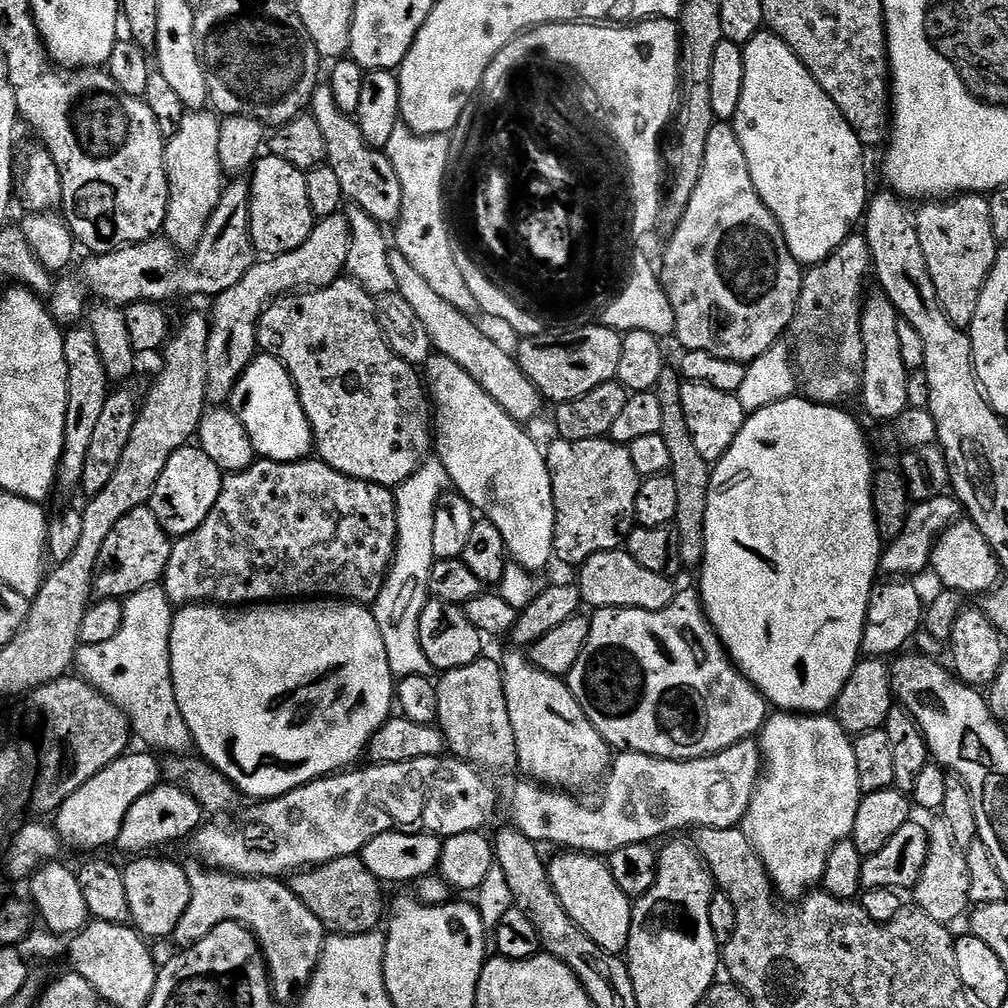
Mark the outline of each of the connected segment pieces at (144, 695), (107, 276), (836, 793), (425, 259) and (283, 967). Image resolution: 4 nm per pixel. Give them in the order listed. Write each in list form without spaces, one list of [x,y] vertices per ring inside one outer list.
[[[160,584],[125,596],[122,603],[124,609],[118,634],[107,642],[81,644],[76,650],[75,667],[96,691],[114,702],[122,714],[126,714],[132,735],[144,743],[141,745],[160,754],[189,755],[194,748],[192,735],[190,726],[186,726],[186,718],[182,718],[182,710],[178,710],[178,698],[174,698],[170,666],[170,630],[174,606],[169,603]]]
[[[240,178],[233,179],[225,187],[219,206],[214,214],[210,214],[202,242],[198,242],[195,252],[187,258],[182,259],[172,243],[163,238],[153,238],[142,244],[127,244],[125,248],[113,252],[89,255],[89,260],[80,268],[80,276],[65,275],[60,278],[65,280],[57,279],[51,289],[50,311],[56,323],[61,326],[79,325],[86,316],[88,292],[93,292],[101,301],[127,306],[139,300],[169,302],[175,296],[215,298],[230,290],[230,286],[238,286],[246,270],[250,270],[254,263],[248,189],[249,185]]]
[[[777,711],[769,715],[758,733],[763,760],[760,779],[742,821],[742,831],[756,848],[764,869],[778,889],[779,895],[799,901],[809,890],[823,881],[828,855],[854,830],[860,809],[858,762],[854,758],[854,740],[838,721],[828,714],[797,714]]]
[[[401,122],[390,142],[386,142],[383,152],[390,158],[390,166],[394,166],[394,174],[398,174],[398,183],[402,185],[402,210],[394,225],[394,248],[426,278],[434,294],[446,298],[446,302],[462,310],[462,314],[475,317],[476,299],[470,294],[470,286],[466,286],[466,278],[462,278],[462,270],[458,270],[457,249],[452,248],[448,216],[444,213],[444,179],[448,176],[448,159],[452,156],[452,144],[448,140],[451,139],[447,135],[415,136]]]
[[[199,862],[187,865],[190,878],[190,906],[171,934],[181,949],[194,946],[222,922],[238,922],[256,936],[272,982],[272,995],[282,1006],[295,1005],[308,988],[324,949],[326,930],[280,878],[234,876]]]

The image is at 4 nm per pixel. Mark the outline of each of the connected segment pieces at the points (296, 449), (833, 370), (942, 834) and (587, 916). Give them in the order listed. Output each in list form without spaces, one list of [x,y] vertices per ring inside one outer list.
[[[267,354],[252,357],[230,397],[230,407],[246,426],[257,457],[274,462],[298,462],[313,455],[312,427],[296,394],[288,372],[280,360]]]
[[[860,234],[845,238],[838,250],[804,272],[802,290],[790,329],[794,367],[803,399],[836,406],[841,403],[843,396],[855,397],[859,393],[860,374],[864,371],[864,283],[870,280],[871,272],[870,246]]]
[[[946,822],[928,828],[928,853],[922,866],[922,874],[914,889],[915,907],[921,908],[934,922],[952,926],[955,920],[965,919],[972,899],[970,898],[970,866],[967,855],[954,842],[950,826]]]
[[[571,850],[556,854],[548,864],[548,877],[552,883],[554,894],[558,894],[558,902],[562,902],[562,910],[574,918],[574,922],[602,950],[620,954],[627,949],[630,938],[630,922],[632,921],[633,901],[614,882],[614,874],[610,874],[607,863],[601,857],[581,854]]]

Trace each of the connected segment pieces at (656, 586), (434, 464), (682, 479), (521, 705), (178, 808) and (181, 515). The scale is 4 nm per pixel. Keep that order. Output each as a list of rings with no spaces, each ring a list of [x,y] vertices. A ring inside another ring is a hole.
[[[617,550],[614,552],[599,552],[591,556],[588,561],[579,565],[580,599],[585,605],[589,604],[589,609],[597,608],[641,608],[657,612],[666,606],[676,596],[677,585],[669,577],[662,574],[653,574],[650,570],[645,570],[643,566],[638,566],[634,558],[630,558],[627,550]]]
[[[429,458],[406,482],[395,489],[396,497],[396,556],[388,569],[382,590],[375,604],[371,605],[378,630],[382,630],[382,646],[386,646],[386,658],[393,662],[399,660],[424,660],[422,646],[418,638],[421,601],[408,600],[408,596],[428,596],[428,579],[434,563],[432,554],[432,531],[434,514],[441,496],[449,491],[450,481],[439,459]]]
[[[666,370],[662,378],[658,378],[654,389],[658,402],[662,402],[662,430],[660,436],[666,438],[666,447],[670,450],[670,462],[672,470],[670,475],[674,478],[674,487],[678,490],[678,510],[674,527],[678,534],[678,554],[681,565],[685,569],[699,569],[704,562],[706,550],[706,538],[704,527],[706,526],[706,506],[710,494],[710,482],[712,481],[712,468],[698,454],[694,447],[694,438],[690,438],[690,426],[686,426],[686,414],[682,414],[682,398],[680,397],[680,385],[682,377],[679,371]]]
[[[511,651],[504,657],[499,657],[498,663],[502,686],[506,690],[506,710],[510,710],[510,726],[514,726],[514,742],[518,746],[519,771],[524,771],[528,775],[525,777],[531,778],[535,783],[569,794],[580,794],[583,788],[592,788],[596,783],[597,787],[607,777],[614,759],[610,745],[604,741],[602,734],[598,734],[598,730],[594,730],[582,706],[578,706],[578,698],[574,698],[561,677],[538,670],[538,666],[534,666],[523,651]]]
[[[161,782],[146,794],[142,794],[142,798],[134,802],[134,806],[130,806],[115,847],[124,852],[136,852],[132,854],[148,854],[156,850],[152,848],[164,848],[167,844],[178,843],[179,840],[187,841],[201,827],[205,816],[204,809],[187,790],[178,784]]]
[[[185,446],[170,454],[170,462],[162,469],[162,474],[154,486],[154,494],[150,507],[154,518],[173,538],[189,536],[214,510],[214,502],[218,502],[218,494],[222,490],[225,473],[221,472],[214,461],[199,446]]]

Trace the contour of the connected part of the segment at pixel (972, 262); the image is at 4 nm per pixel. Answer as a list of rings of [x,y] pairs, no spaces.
[[[957,194],[951,198],[936,198],[931,202],[919,205],[920,213],[915,213],[918,242],[922,242],[922,254],[926,254],[926,266],[930,266],[930,282],[934,282],[934,290],[938,290],[938,302],[954,322],[954,326],[965,330],[971,329],[974,314],[978,314],[978,298],[982,298],[982,290],[988,281],[990,270],[996,261],[998,241],[994,234],[994,226],[990,222],[989,197],[984,194]]]

